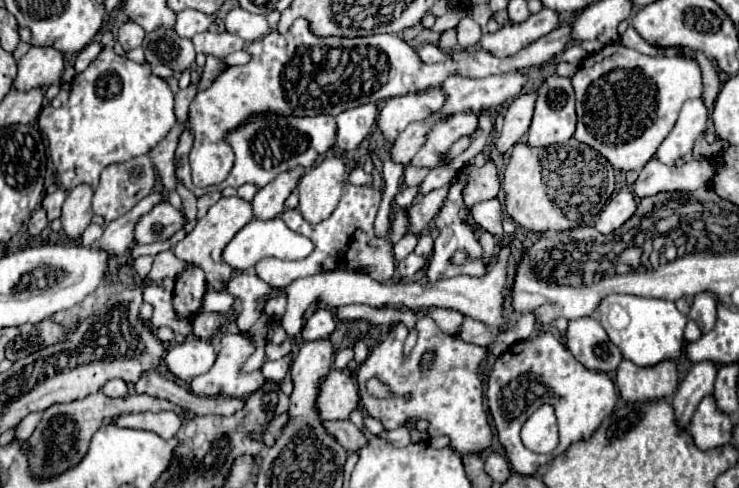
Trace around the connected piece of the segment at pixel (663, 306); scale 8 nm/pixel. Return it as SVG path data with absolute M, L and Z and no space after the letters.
M607 295L599 301L595 319L603 325L609 339L621 349L623 357L631 359L639 367L651 367L663 359L675 359L683 353L687 317L677 311L673 301L637 295Z

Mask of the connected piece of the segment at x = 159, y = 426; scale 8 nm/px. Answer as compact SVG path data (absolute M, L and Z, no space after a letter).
M145 411L145 413L127 413L115 419L119 427L131 427L131 429L147 429L157 433L163 439L171 439L177 435L177 431L183 425L183 419L175 411Z

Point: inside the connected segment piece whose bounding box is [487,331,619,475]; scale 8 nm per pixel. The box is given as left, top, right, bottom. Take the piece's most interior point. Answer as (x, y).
(538, 370)

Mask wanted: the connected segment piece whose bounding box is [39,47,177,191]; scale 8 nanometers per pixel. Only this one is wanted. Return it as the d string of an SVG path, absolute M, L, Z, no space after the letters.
M105 47L83 73L75 75L75 79L71 81L69 101L65 105L61 105L59 109L47 105L39 113L39 127L49 139L51 159L55 163L61 187L67 191L81 183L97 187L99 173L107 165L123 163L137 155L149 153L171 131L175 123L177 119L173 111L173 93L169 89L169 83L161 77L155 77L149 63L135 63L131 59L125 59L117 55L113 47Z

